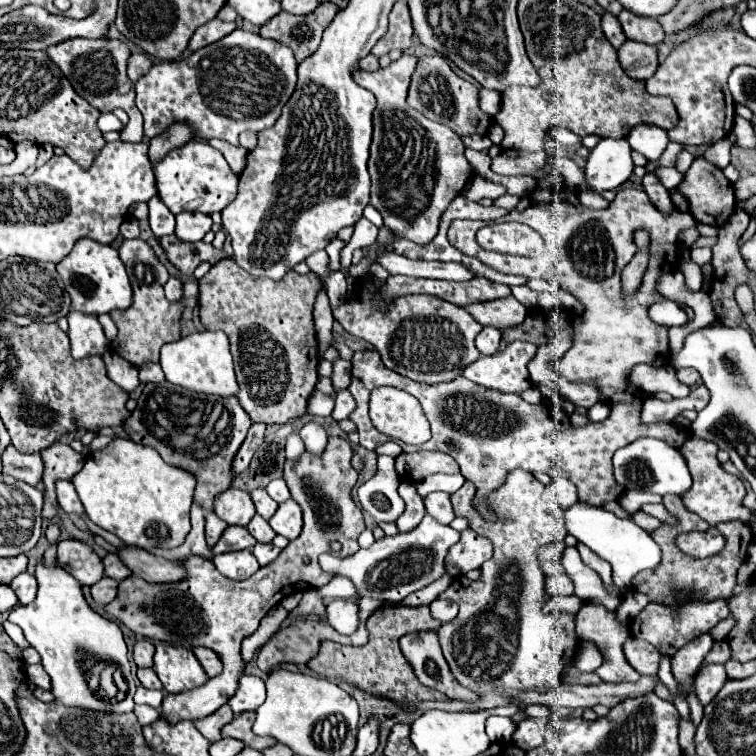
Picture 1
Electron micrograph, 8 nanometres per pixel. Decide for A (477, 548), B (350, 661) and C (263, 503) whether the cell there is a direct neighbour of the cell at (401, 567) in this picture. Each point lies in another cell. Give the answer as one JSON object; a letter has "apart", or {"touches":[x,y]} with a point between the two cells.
{"A":{"touches":[450,548]},"B":{"touches":[393,603]},"C":"apart"}

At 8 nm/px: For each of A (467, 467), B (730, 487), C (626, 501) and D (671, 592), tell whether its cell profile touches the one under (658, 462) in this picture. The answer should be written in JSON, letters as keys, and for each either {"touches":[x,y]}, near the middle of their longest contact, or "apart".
{"A":{"touches":[630,443]},"B":{"touches":[688,471]},"C":{"touches":[646,491]},"D":{"touches":[672,494]}}

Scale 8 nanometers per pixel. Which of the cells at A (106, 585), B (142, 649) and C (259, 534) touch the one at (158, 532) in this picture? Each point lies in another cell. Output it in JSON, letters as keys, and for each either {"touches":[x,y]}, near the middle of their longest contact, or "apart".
{"A":"apart","B":"apart","C":"apart"}

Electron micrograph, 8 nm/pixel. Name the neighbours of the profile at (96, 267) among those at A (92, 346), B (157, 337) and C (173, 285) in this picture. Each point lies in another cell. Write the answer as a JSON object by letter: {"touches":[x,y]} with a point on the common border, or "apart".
{"A":{"touches":[84,311]},"B":{"touches":[129,282]},"C":"apart"}

